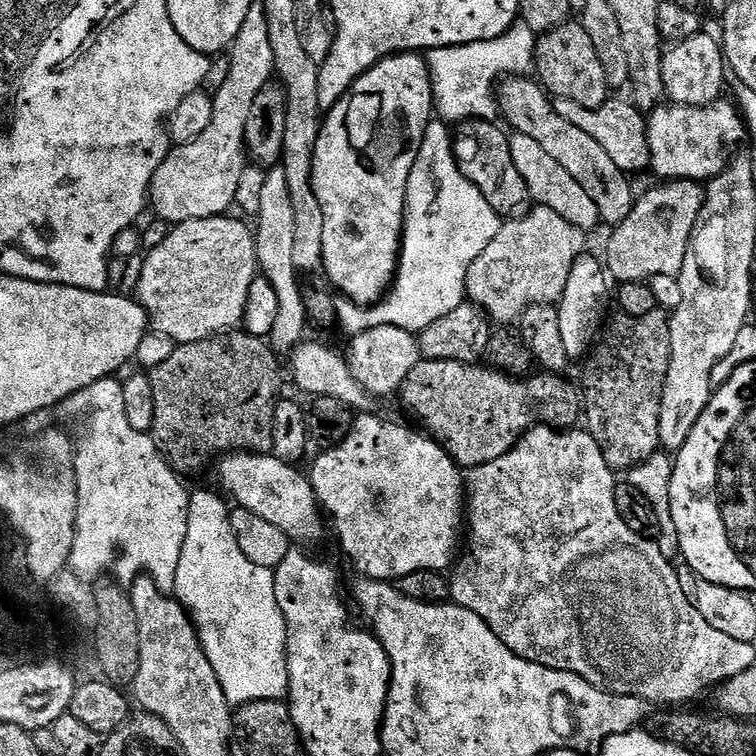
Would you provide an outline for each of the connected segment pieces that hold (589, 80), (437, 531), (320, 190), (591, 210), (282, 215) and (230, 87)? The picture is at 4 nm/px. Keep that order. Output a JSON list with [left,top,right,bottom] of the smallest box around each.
[[534,22,610,108],[310,415,466,582],[312,52,433,304],[508,132,601,230],[254,166,309,350],[150,2,273,226]]

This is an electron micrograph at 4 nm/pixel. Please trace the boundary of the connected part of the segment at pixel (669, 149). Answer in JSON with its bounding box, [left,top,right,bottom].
[644,98,746,182]

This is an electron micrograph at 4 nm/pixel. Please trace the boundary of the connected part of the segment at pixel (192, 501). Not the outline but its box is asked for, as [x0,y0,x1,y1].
[174,491,288,705]

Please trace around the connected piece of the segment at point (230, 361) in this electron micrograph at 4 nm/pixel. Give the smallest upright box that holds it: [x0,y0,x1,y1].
[150,330,281,473]

